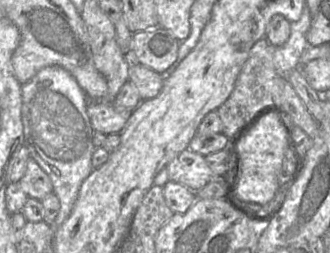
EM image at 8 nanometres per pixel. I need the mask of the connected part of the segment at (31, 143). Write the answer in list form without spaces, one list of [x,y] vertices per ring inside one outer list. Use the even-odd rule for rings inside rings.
[[[48,66],[41,69],[32,79],[22,84],[21,89],[21,119],[23,124],[24,142],[31,158],[50,177],[53,193],[60,201],[60,210],[53,224],[54,230],[59,228],[70,215],[76,202],[83,181],[94,170],[91,159],[96,149],[92,142],[96,132],[87,114],[89,99],[74,79],[65,69],[58,66]]]

